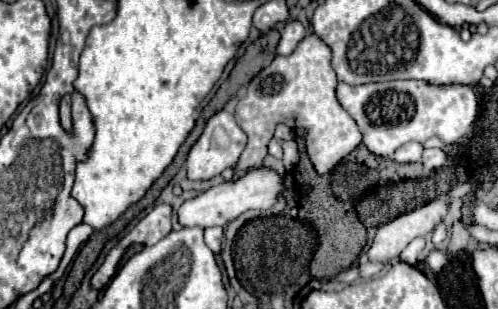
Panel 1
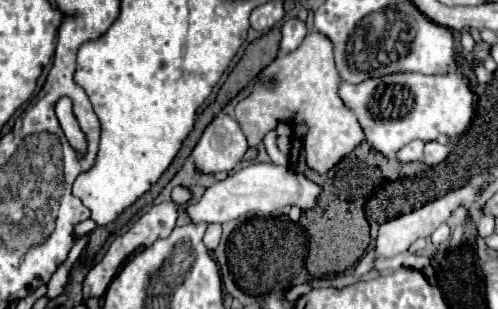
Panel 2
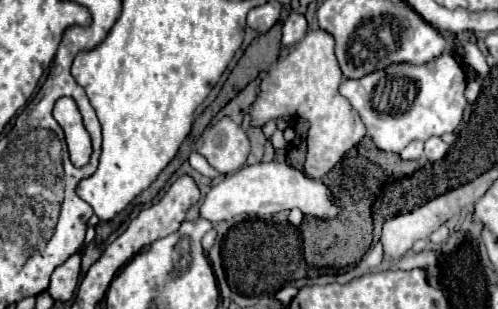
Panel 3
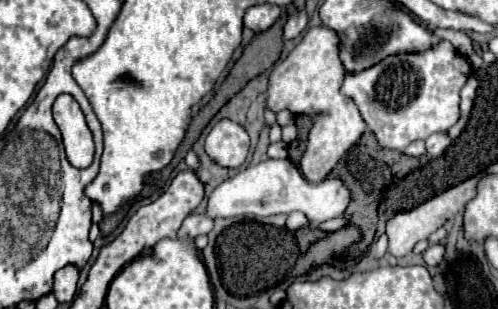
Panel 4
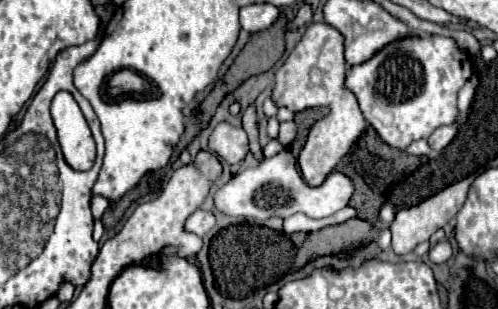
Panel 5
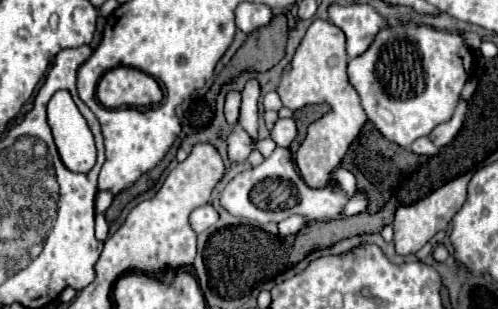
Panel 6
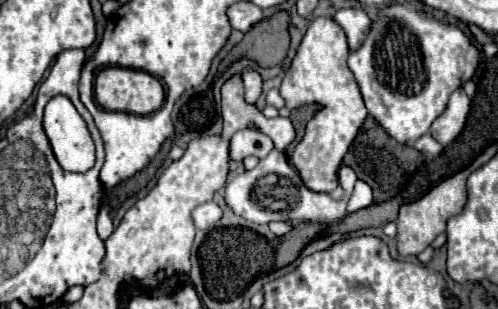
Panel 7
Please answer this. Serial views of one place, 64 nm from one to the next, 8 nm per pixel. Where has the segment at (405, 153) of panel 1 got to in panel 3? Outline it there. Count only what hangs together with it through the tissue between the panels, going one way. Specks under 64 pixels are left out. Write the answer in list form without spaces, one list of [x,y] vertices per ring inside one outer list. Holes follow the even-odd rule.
[[[414,140],[414,142],[410,142],[410,144],[400,152],[400,156],[402,156],[404,160],[416,160],[416,158],[422,156],[422,152],[424,152],[424,142]]]

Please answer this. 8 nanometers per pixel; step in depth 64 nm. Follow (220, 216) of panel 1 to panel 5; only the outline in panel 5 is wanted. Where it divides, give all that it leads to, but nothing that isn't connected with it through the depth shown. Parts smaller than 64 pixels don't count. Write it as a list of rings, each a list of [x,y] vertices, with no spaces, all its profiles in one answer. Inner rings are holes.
[[[282,150],[272,158],[264,158],[258,166],[246,168],[240,174],[236,174],[232,180],[228,180],[216,194],[214,194],[214,204],[220,212],[228,216],[248,216],[248,218],[258,218],[266,220],[272,216],[288,218],[296,212],[302,212],[310,218],[326,218],[342,210],[354,192],[352,180],[344,172],[332,172],[324,184],[312,188],[308,186],[298,168],[296,168],[296,158],[290,154],[290,150]]]

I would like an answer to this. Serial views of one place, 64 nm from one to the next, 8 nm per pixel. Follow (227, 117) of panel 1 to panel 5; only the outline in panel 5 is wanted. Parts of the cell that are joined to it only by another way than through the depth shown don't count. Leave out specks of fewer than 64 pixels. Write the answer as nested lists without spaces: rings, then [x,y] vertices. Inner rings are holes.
[[[222,122],[214,128],[210,136],[210,150],[228,164],[240,164],[248,154],[248,136],[244,128]]]

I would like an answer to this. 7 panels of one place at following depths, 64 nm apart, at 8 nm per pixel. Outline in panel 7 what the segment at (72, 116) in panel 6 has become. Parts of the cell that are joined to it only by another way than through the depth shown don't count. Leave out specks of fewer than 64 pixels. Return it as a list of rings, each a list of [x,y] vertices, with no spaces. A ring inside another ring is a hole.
[[[54,96],[44,110],[44,132],[50,140],[58,164],[66,172],[88,172],[94,166],[94,142],[86,128],[84,118],[76,112],[72,102],[64,96]]]

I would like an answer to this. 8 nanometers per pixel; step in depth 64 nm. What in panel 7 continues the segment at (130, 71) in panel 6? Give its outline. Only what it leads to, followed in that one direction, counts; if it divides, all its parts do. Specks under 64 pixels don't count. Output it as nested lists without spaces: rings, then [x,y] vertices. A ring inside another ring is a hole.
[[[106,66],[96,70],[96,100],[106,110],[120,110],[132,114],[152,114],[164,102],[164,88],[162,84],[148,72],[132,70],[132,68],[118,68]]]

